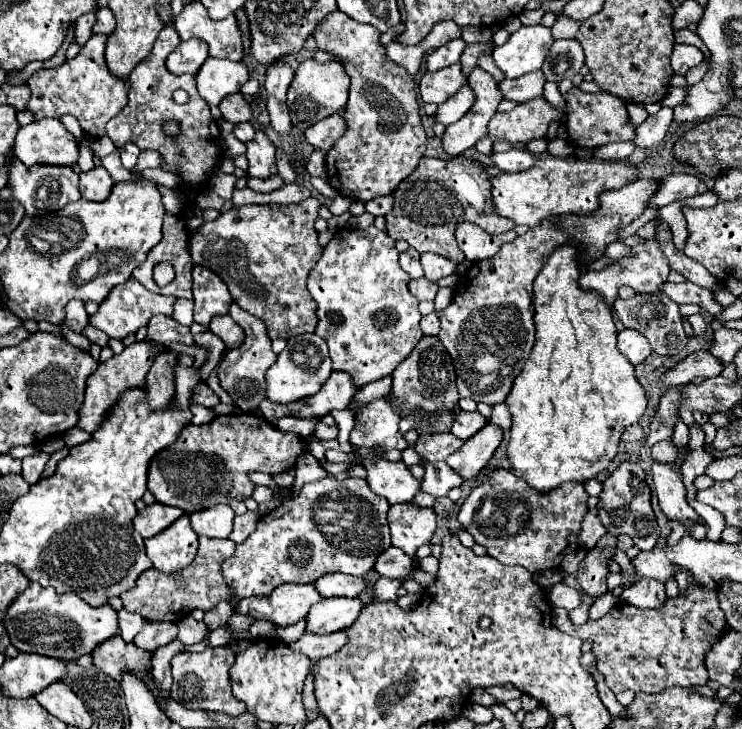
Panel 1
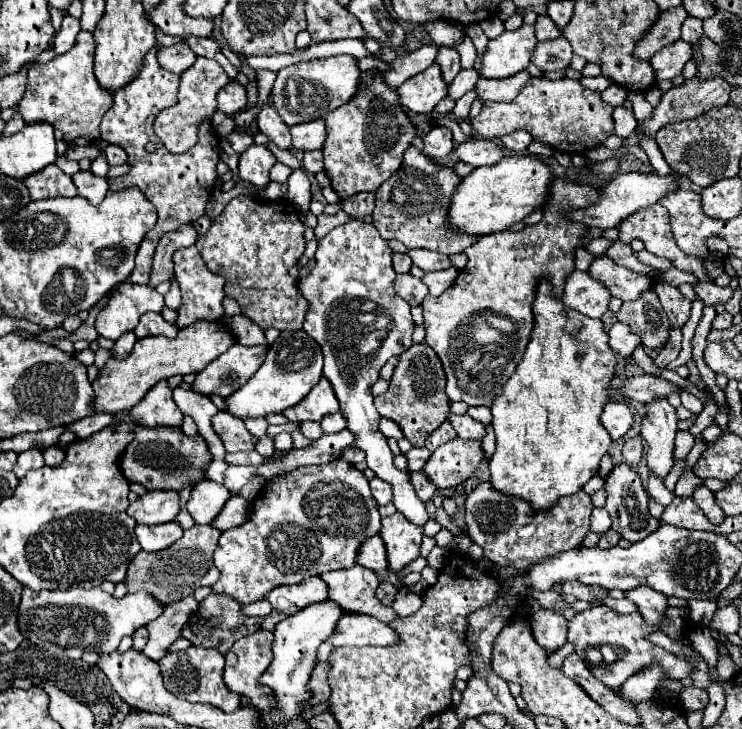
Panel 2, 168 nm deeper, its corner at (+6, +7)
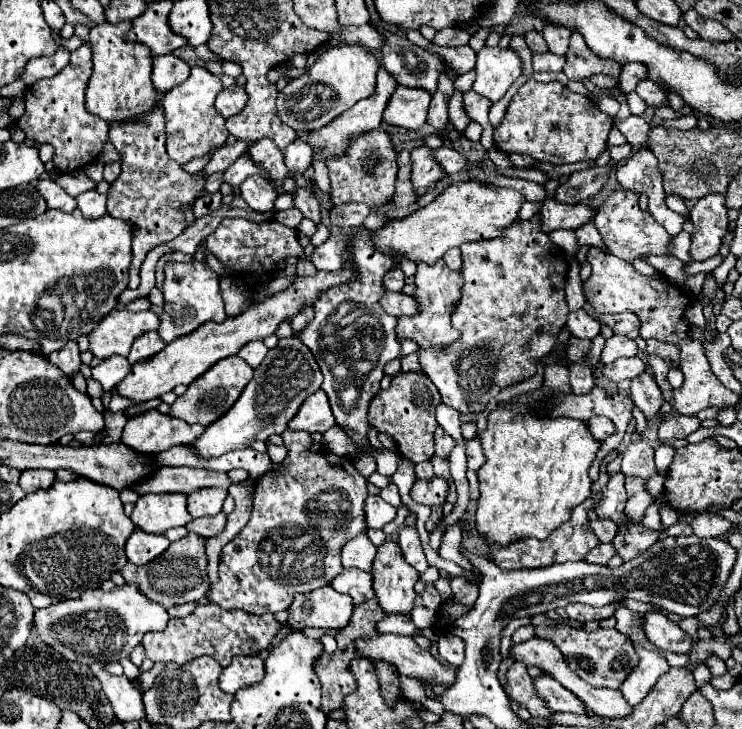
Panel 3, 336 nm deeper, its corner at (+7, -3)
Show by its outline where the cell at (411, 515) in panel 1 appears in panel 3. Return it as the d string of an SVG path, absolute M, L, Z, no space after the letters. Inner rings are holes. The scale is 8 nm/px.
M387 540L373 562L373 590L385 614L411 616L415 606L415 582L419 574L401 556L393 540Z

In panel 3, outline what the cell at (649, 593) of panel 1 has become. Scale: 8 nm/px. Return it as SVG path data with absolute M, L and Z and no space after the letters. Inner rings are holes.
M651 612L645 616L645 634L651 644L665 652L687 654L693 646L693 640L687 632L683 632L675 622L665 618L661 612Z

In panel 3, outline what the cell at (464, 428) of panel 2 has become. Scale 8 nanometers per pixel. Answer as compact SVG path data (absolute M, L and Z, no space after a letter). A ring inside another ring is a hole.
M477 438L467 440L467 468L469 470L479 470L485 464L485 454L481 450L481 442Z

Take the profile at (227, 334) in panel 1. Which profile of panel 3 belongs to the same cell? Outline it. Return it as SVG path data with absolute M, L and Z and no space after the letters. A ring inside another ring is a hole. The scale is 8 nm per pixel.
M249 342L245 344L245 348L241 348L239 356L251 366L257 368L261 364L261 360L267 356L267 346L263 342Z

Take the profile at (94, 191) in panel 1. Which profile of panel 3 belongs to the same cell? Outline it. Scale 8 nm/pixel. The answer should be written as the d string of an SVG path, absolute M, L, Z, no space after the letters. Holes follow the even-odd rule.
M89 190L89 192L83 192L77 196L77 204L79 204L79 210L83 212L85 218L89 220L97 220L101 216L107 214L107 208L105 208L105 196L95 192L95 190Z

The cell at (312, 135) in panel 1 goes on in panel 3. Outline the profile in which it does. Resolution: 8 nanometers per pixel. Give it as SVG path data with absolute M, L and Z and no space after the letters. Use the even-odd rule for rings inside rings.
M295 140L285 150L285 166L289 168L289 174L305 174L305 170L311 166L309 146L305 146L305 140Z

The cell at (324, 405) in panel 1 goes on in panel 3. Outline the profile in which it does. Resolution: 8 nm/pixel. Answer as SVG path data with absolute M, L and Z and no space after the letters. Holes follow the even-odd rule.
M317 390L305 398L297 416L289 422L289 428L291 430L305 430L305 432L313 434L313 432L327 432L335 424L337 422L335 422L331 408L329 408L329 400L327 400L325 392Z

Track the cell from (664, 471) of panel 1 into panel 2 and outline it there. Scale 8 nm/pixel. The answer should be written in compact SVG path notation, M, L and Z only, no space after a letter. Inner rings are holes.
M666 402L646 404L648 416L642 420L642 438L648 442L646 462L654 476L664 480L674 466L674 436L678 432L676 410Z

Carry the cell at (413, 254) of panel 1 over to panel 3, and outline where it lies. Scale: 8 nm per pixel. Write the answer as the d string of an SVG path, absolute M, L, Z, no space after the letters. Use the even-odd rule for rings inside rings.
M395 268L395 270L389 270L385 276L383 276L383 288L387 292L401 292L401 288L405 286L405 274L401 268Z

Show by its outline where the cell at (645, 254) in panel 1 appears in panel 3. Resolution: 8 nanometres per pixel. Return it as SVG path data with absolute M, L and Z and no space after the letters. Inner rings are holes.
M585 310L571 312L567 318L567 326L573 336L583 340L593 340L601 332L601 324L597 324L597 320L591 320L591 316Z

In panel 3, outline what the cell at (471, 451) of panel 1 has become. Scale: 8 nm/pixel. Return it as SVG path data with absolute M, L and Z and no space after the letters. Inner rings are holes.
M439 476L433 480L417 480L411 488L411 498L417 504L427 504L427 506L441 506L447 498L447 482Z

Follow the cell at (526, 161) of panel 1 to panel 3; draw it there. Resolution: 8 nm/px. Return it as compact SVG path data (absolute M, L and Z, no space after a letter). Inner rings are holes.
M441 146L437 150L433 150L433 158L439 162L439 166L445 170L445 174L457 174L461 170L467 168L467 160L457 152L457 150L451 150L447 146Z

